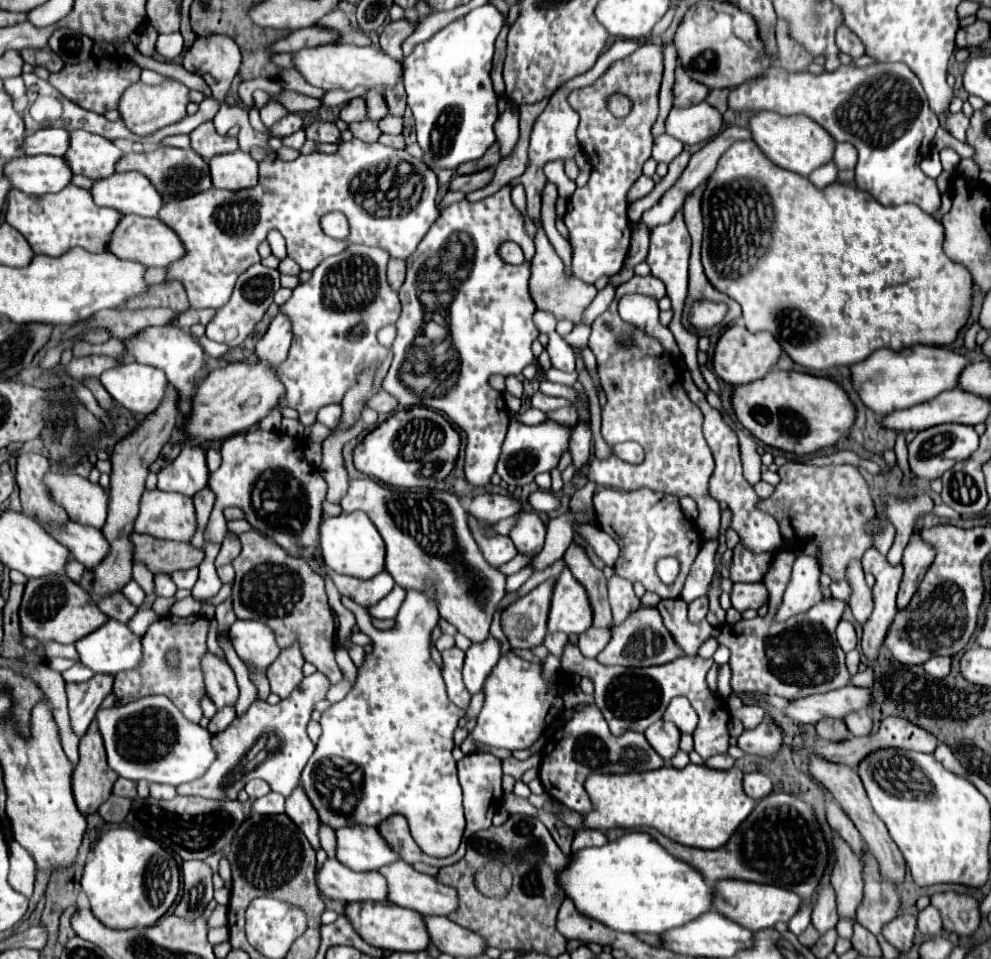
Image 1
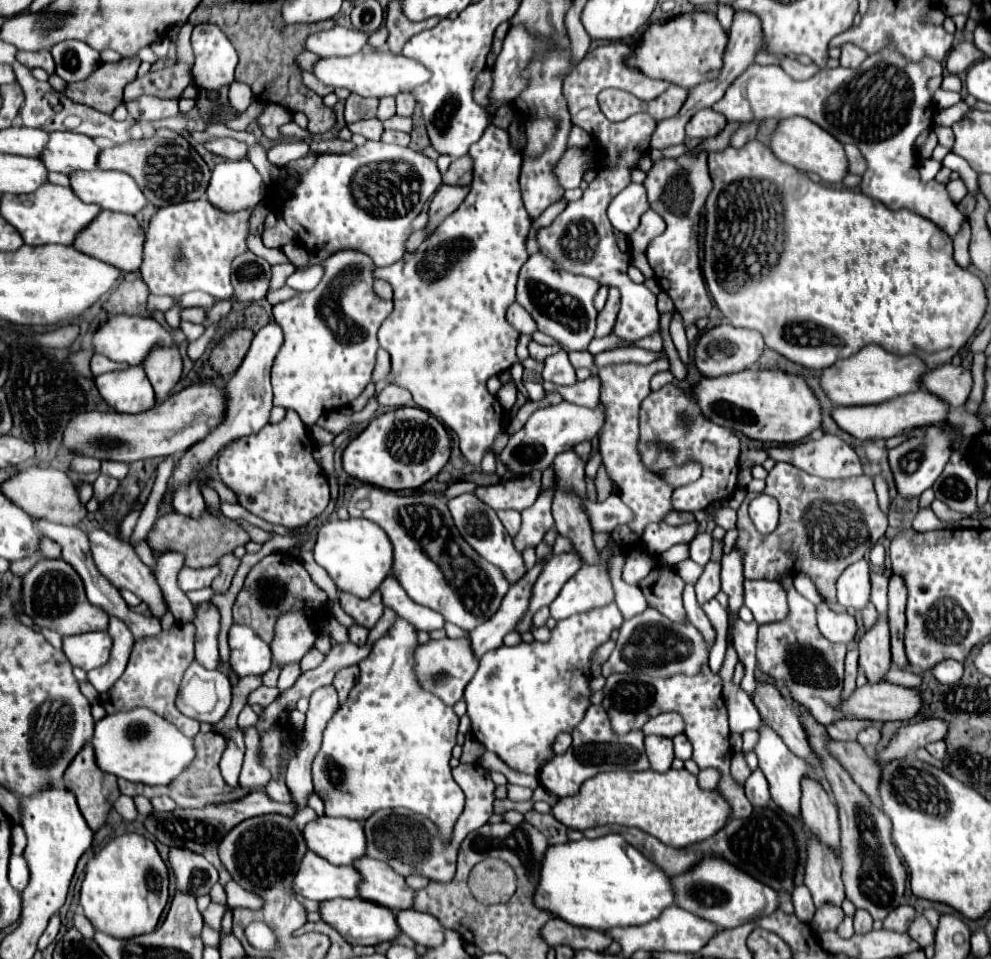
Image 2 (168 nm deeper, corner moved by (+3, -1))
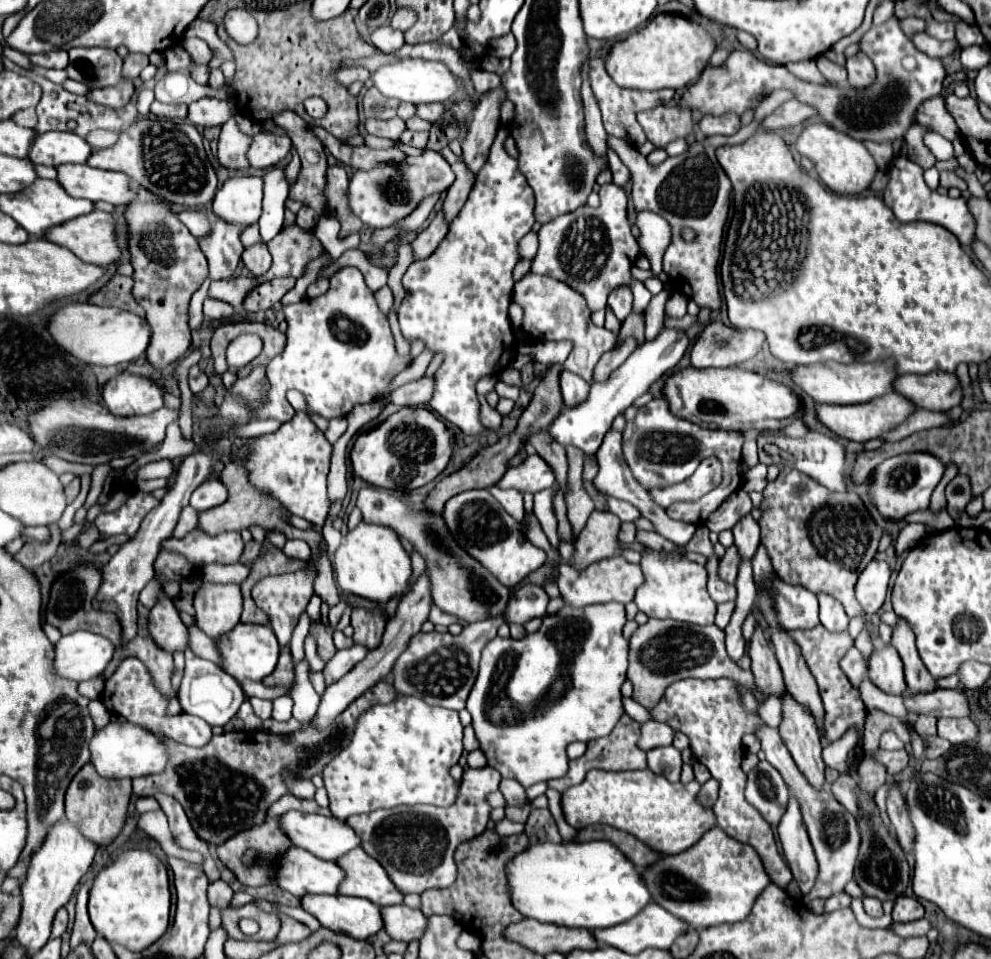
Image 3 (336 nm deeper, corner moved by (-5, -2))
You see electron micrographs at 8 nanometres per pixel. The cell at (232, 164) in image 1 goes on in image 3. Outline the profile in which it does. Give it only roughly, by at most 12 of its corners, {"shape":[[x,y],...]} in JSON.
{"shape":[[233,175],[213,213],[251,225],[261,217],[263,177]]}

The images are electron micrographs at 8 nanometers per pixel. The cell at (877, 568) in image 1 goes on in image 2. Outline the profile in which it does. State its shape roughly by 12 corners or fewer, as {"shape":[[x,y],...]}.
{"shape":[[887,616],[859,640],[859,666],[871,684],[889,672]]}

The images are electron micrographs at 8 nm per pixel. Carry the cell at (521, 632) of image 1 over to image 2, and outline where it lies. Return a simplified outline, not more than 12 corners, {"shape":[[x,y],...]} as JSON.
{"shape":[[571,550],[553,554],[539,574],[531,608],[517,632],[527,632],[533,614],[549,606],[563,584],[583,566]]}

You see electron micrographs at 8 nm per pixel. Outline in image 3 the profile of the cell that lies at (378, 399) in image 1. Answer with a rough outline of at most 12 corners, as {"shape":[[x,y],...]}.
{"shape":[[433,377],[399,387],[391,401],[399,407],[427,405]]}

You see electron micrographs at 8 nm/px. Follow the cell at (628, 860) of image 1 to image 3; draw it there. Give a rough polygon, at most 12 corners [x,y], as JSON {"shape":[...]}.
{"shape":[[609,841],[537,843],[507,865],[513,905],[577,929],[653,901]]}

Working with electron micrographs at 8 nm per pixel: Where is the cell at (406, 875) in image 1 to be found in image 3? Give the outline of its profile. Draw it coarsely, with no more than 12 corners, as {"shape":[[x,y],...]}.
{"shape":[[363,849],[337,863],[339,893],[379,907],[403,903],[383,865]]}

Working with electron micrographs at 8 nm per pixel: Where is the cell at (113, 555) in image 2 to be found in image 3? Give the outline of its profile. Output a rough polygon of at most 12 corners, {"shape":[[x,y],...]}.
{"shape":[[161,591],[149,635],[171,653],[187,647],[173,599]]}

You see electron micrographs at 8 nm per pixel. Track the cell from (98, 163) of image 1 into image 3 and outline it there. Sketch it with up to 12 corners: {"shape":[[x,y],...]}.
{"shape":[[75,133],[37,135],[29,159],[59,167],[87,163],[93,147]]}

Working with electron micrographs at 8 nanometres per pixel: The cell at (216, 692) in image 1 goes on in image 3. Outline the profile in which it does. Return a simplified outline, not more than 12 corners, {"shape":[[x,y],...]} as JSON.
{"shape":[[203,583],[195,625],[219,641],[241,617],[237,583]]}

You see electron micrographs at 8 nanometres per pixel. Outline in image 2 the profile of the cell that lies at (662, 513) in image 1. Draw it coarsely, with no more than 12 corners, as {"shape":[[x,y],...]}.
{"shape":[[661,358],[599,368],[601,456],[639,536],[673,486],[639,460],[639,404]]}

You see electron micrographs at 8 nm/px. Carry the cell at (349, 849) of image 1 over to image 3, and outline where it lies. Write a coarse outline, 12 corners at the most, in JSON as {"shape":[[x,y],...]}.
{"shape":[[289,811],[283,831],[301,849],[335,861],[361,839],[335,817]]}

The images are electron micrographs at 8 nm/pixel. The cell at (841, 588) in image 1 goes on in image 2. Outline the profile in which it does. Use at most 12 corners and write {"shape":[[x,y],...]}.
{"shape":[[867,560],[851,564],[837,580],[837,602],[863,610],[871,580]]}

